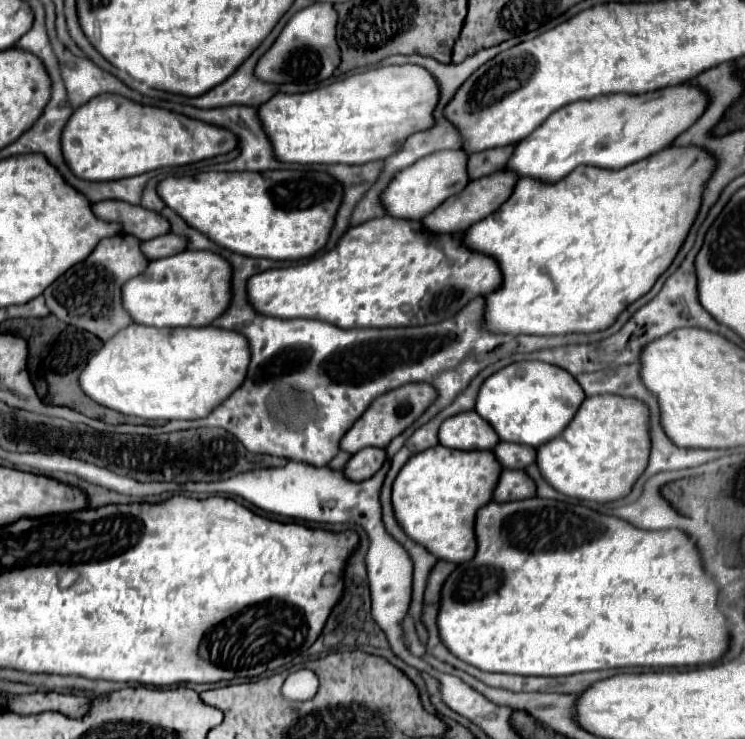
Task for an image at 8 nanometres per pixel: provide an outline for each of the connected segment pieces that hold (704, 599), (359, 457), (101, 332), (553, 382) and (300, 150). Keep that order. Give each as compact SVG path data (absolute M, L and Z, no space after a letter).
M521 499L511 503L487 503L477 511L475 519L475 535L477 535L477 553L471 561L461 563L443 583L439 613L437 613L437 629L445 647L461 661L489 671L489 673L511 673L511 675L535 675L535 677L559 677L573 675L581 671L595 669L619 669L619 667L683 667L683 665L707 665L727 651L729 647L729 629L727 621L717 609L717 585L711 577L705 575L701 567L699 553L691 539L677 529L669 531L643 531L629 525L623 519L601 515L581 505L571 505L553 499Z
M367 447L359 453L355 453L343 467L343 475L349 479L349 481L365 481L369 477L373 477L379 467L383 465L385 461L385 451L383 449L375 449L375 447Z
M119 233L99 241L97 249L81 263L67 269L55 283L45 289L45 301L49 311L63 323L75 325L97 335L101 341L107 341L117 331L131 325L129 315L121 309L121 285L143 273L147 259L139 251L139 239Z
M519 361L499 369L481 385L475 411L487 419L501 441L515 441L537 449L567 427L583 399L583 389L567 371L541 361Z
M391 65L351 75L343 81L335 81L327 87L319 87L309 93L277 93L275 97L271 97L271 101L259 107L259 121L275 151L275 159L281 163L363 165L369 161L387 159L395 153L397 143L417 131L429 129L433 125L431 113L437 103L437 95L437 85L427 69L419 65Z

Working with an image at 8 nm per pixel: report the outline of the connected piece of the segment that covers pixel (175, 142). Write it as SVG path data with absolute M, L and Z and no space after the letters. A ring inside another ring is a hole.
M99 95L73 111L61 133L61 151L75 177L113 181L161 167L177 167L211 159L235 149L233 133L185 115L133 103L121 95Z

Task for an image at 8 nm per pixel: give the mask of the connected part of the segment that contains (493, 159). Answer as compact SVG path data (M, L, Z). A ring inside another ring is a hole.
M507 145L503 149L487 149L483 153L473 153L467 161L467 173L469 181L475 181L479 177L491 175L495 171L501 171L513 151L513 145Z

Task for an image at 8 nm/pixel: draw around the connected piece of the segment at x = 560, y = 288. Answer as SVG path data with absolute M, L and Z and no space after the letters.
M665 147L663 151L651 155L643 161L637 161L633 165L627 165L623 169L617 169L617 171L579 167L579 169L571 171L563 181L557 181L555 185L543 185L543 183L529 179L529 177L519 179L511 197L495 213L487 215L479 223L471 225L465 231L465 237L463 237L463 245L467 249L495 259L499 269L501 269L501 277L503 277L499 289L483 295L483 299L485 299L483 327L493 335L539 335L539 337L543 337L543 335L567 335L567 333L595 333L595 331L607 329L627 305L631 305L633 301L643 297L655 285L657 277L675 259L679 247L683 245L683 241L689 233L689 227L693 225L697 211L699 211L701 191L703 191L705 181L711 177L713 169L715 169L715 161L703 149L697 149L697 147L681 147L681 149L679 147Z

